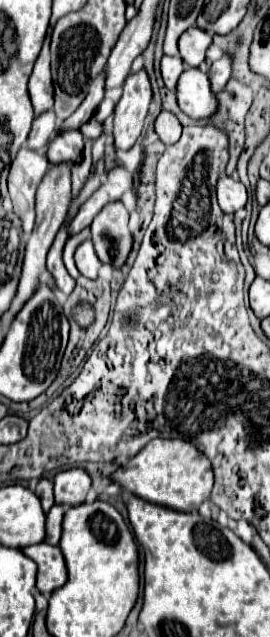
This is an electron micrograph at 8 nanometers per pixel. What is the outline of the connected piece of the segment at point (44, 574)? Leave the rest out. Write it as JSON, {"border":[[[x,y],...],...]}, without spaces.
{"border":[[[46,542],[32,544],[22,550],[28,558],[38,564],[36,588],[42,590],[44,596],[50,596],[56,588],[66,584],[66,564],[58,546],[50,546]]]}

